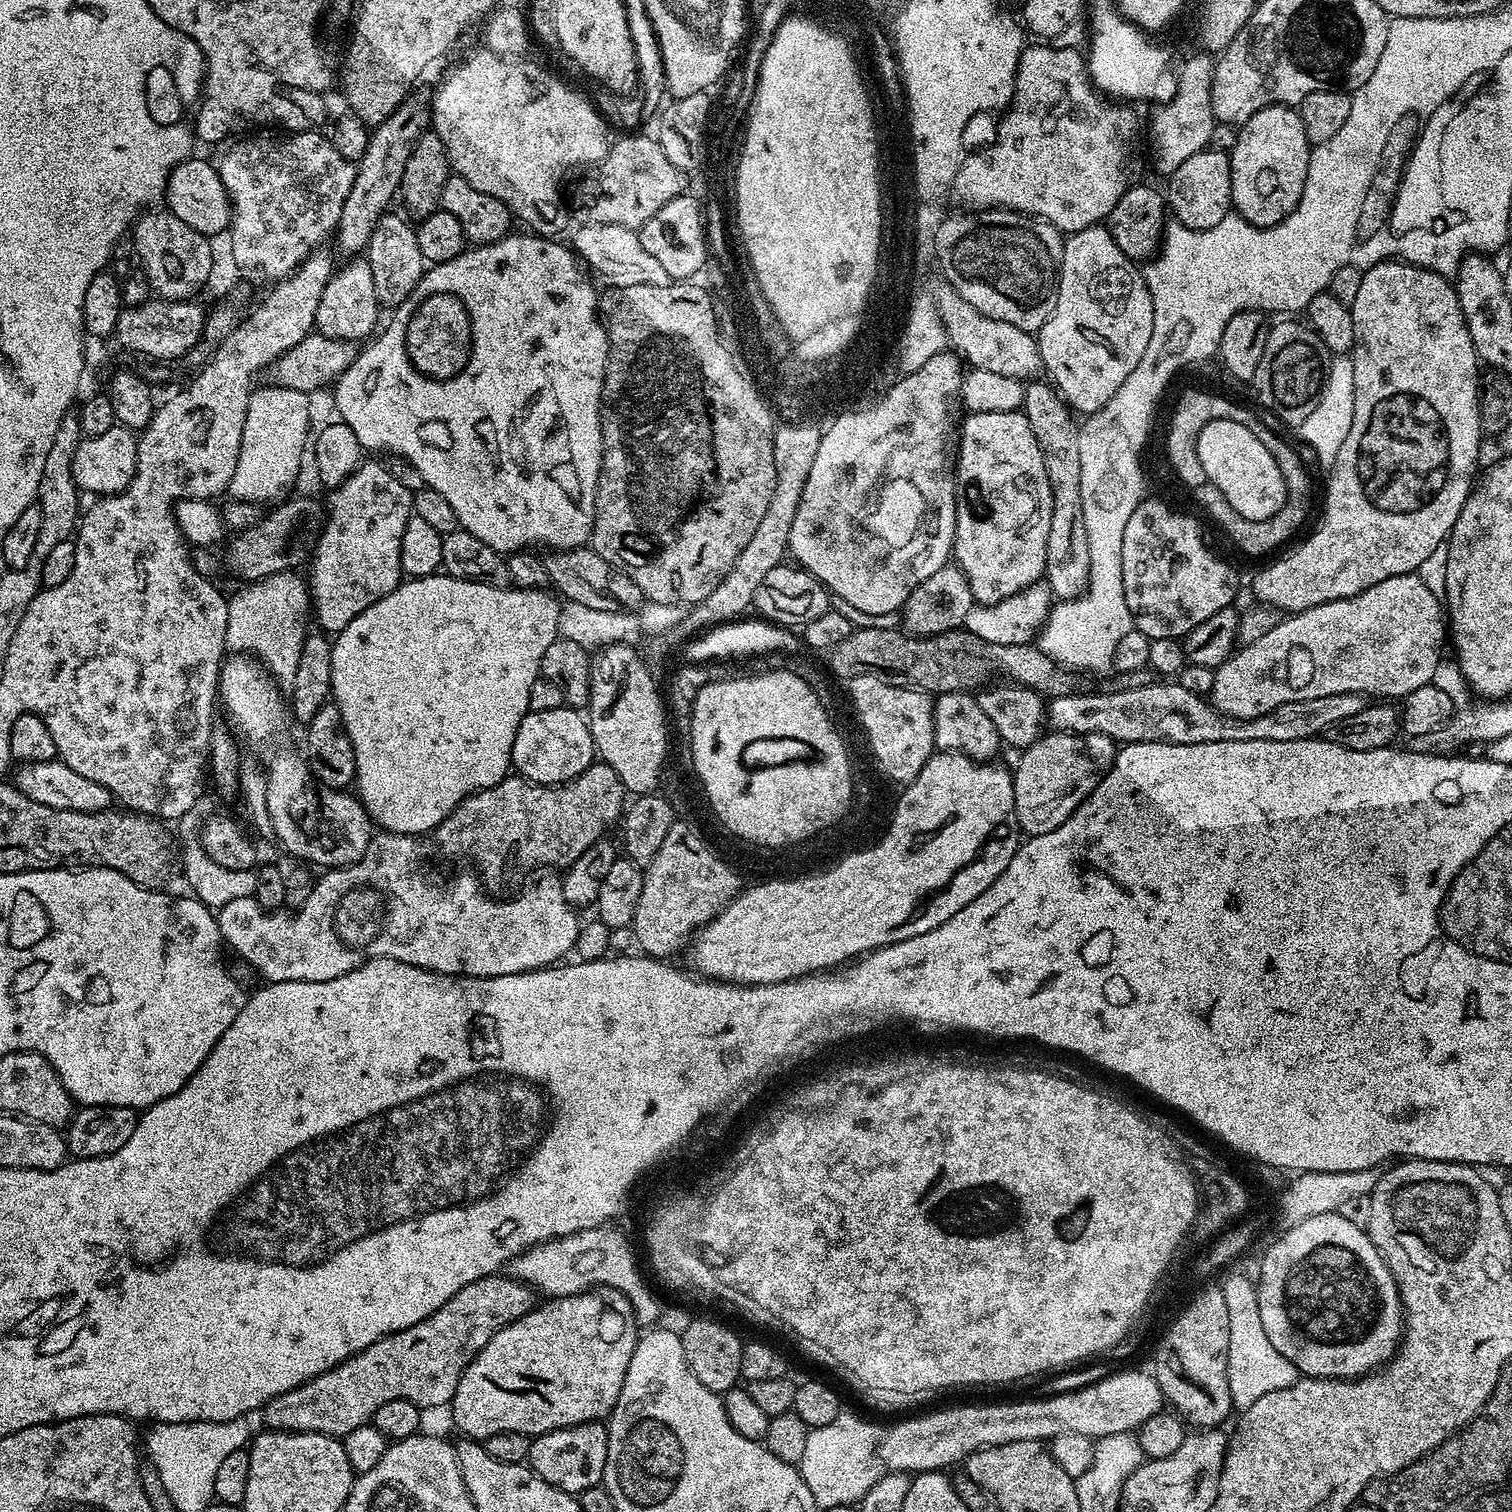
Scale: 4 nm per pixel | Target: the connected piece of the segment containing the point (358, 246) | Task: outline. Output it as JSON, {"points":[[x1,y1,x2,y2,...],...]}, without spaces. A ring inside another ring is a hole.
{"points":[[405,99,383,122,371,129,365,153,356,164,356,177,350,194,340,211,340,222,336,225,334,252,337,257,356,258,367,249,370,238,380,219,389,211,392,199,401,191,403,171,413,144,430,124,430,104,425,100]]}

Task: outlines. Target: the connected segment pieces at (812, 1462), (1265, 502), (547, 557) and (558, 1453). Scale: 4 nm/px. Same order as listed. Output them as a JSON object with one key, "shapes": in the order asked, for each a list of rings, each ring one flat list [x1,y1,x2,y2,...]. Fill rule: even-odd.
{"shapes":[[[841,1411,834,1422,811,1429,806,1438,806,1451,799,1462,800,1477,810,1486,817,1509,830,1510,843,1504,855,1505,874,1486,882,1474,877,1459,878,1432,868,1420]],[[1211,421,1198,434,1196,449,1198,450,1198,462,1202,462,1205,481,1218,486,1219,490,1222,490,1222,498,1226,498,1226,502,1230,502,1230,506,1234,506,1234,510,1238,510,1238,514,1242,514,1242,518,1269,519,1286,502,1286,483,1283,482,1278,464,1270,454,1270,450,1266,450,1266,447,1263,446,1263,441,1257,440,1246,427,1238,425,1237,422]],[[590,546,582,548,567,548,552,550,543,555,543,562,546,566,547,576,551,585,558,588,557,593,569,602,574,602,587,606,593,610,602,611,631,611,639,609,645,601,645,594,632,578,626,573,617,570,610,565,610,562,602,558,600,554,594,551]],[[593,1422,559,1428,532,1440,526,1464,538,1474,538,1478,550,1482,550,1486,563,1492,579,1494,588,1488,597,1487,603,1481,607,1445,608,1429,603,1423]]]}

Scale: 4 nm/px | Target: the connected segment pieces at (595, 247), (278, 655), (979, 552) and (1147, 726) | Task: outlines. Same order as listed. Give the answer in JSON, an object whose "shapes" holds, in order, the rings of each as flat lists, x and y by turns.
{"shapes":[[[617,223,585,224,577,230,572,248,597,285,602,284,604,286,601,287,611,290,622,286,666,286,672,282,671,276,659,261,643,249,639,233,635,229,618,226]],[[289,570,273,576,265,576,263,580,249,583,241,588,244,589,228,600,227,647,233,653,247,654,258,660,277,681,291,682,294,674,297,673,303,642,310,631,308,625,308,620,310,624,310,593,305,577,299,571]],[[1023,411,1007,412,1006,414,978,414,973,412,965,415,962,423,958,428,958,455,956,457,956,467,954,469,954,475,956,477,956,533,954,534,954,542,952,543,952,556,954,557,954,563,956,567,962,570,962,574,968,579,968,585,972,591,972,599,977,605,983,606,985,604,997,604,1002,602,1006,598,1011,596,1017,596,1018,593,1024,592,1034,584,1041,583,1044,567,1046,566,1046,538,1050,538,1050,514,1052,513,1052,487,1050,482,1046,478,1046,466,1042,462,1042,450,1038,450,1038,442,1034,438,1034,430,1030,430,1030,422,1024,416]],[[1153,682,1138,689,1117,692,1080,692,1073,690,1065,696,1054,696,1046,704,1046,720,1055,731,1082,734,1102,734,1121,745,1137,744,1138,742,1154,742,1164,740,1167,744,1205,744,1206,742,1298,742,1319,737,1329,728,1335,729,1345,723,1354,714,1368,707,1370,700,1360,693,1326,694,1326,698,1306,698,1302,702,1286,702,1286,706,1278,706,1270,710,1270,714,1262,714,1249,720,1235,720,1224,716,1212,707,1203,695,1183,689,1177,682]]]}

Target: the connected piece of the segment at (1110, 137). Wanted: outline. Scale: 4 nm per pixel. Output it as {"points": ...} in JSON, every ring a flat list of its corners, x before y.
{"points":[[1044,42,1025,47,1024,53,1020,55,1018,70,1016,71,1016,89,1012,95,1012,102,1003,113,1004,121,996,132,996,141,989,148,976,152,973,156,963,157,960,169,950,189,951,199,956,199,961,209,964,210,1007,210,1015,212,1024,218,1035,218,1045,220,1053,224,1061,234,1071,234,1078,230,1086,230,1090,226,1107,221,1110,210,1118,206,1118,198,1126,194,1126,190,1141,179,1140,171,1146,168,1146,156,1140,153,1140,136,1142,140,1142,120,1131,112,1129,105,1124,102,1113,102,1105,98,1097,91,1095,84,1089,76,1085,57,1077,49,1054,49]]}

